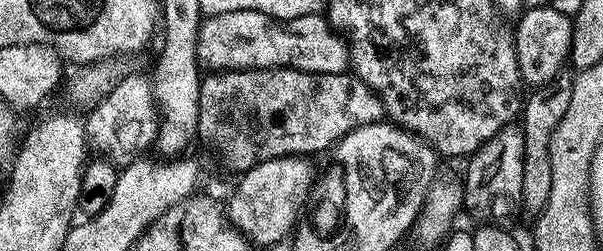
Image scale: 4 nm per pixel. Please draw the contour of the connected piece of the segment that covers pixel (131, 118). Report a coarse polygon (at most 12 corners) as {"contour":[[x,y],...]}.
{"contour":[[117,81],[85,117],[86,144],[119,167],[154,142],[153,85]]}

